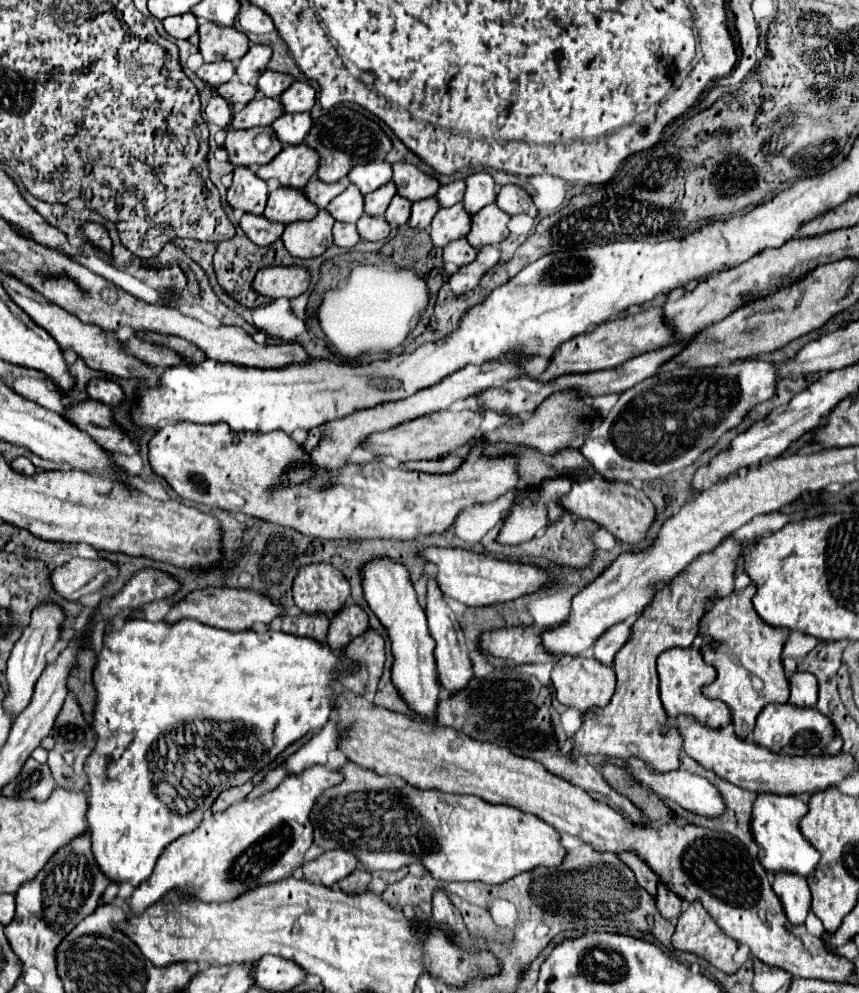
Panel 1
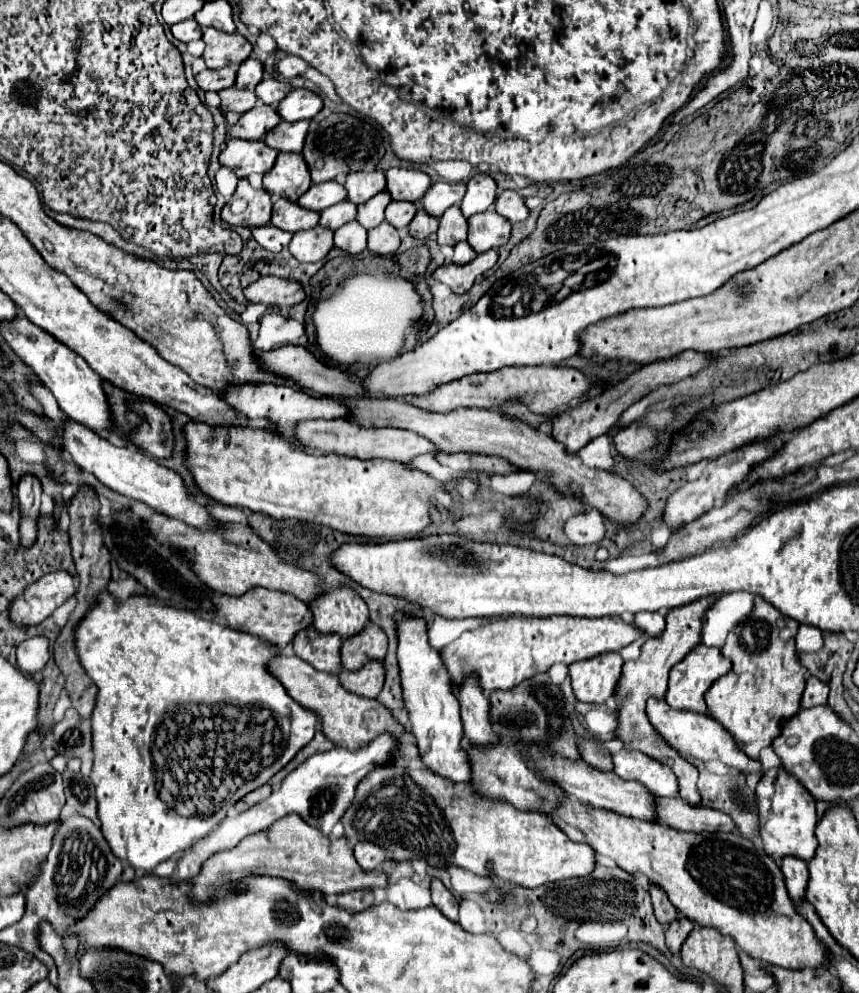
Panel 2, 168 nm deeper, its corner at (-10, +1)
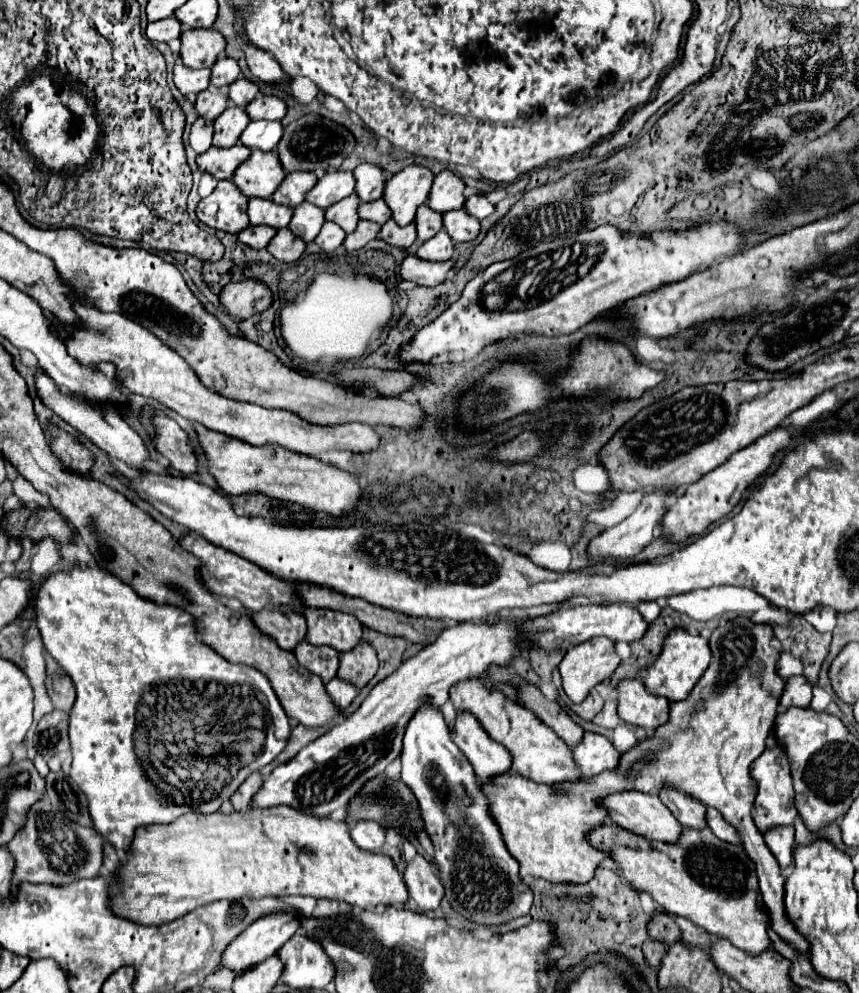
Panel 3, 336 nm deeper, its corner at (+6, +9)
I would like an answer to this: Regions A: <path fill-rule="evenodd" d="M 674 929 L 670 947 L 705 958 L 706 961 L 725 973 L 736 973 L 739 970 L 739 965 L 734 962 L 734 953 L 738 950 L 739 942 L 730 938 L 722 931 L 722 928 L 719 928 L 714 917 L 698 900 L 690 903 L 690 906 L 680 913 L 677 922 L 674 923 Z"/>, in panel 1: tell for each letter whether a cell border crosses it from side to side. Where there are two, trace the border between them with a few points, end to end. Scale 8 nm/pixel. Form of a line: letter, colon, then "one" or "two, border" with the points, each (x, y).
A: one

